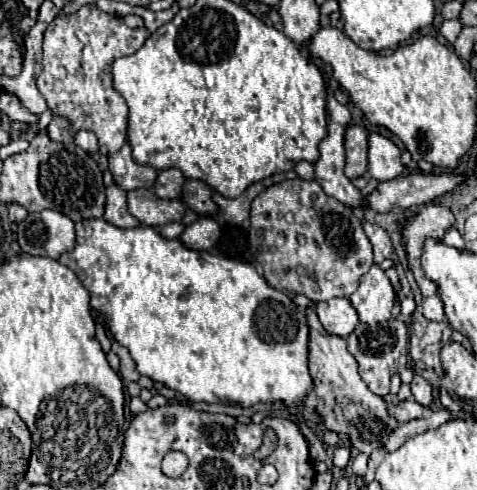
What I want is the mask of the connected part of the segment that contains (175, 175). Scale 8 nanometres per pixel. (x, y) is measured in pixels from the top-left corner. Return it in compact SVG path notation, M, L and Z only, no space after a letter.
M173 167L163 169L157 173L157 179L153 183L153 193L157 197L179 197L181 181L185 181L185 177L179 169L173 169Z

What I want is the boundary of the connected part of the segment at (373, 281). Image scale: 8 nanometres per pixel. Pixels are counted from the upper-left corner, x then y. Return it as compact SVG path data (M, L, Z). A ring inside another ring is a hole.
M373 265L369 273L361 277L357 291L349 299L357 309L359 321L375 329L378 323L391 317L391 309L395 305L395 291L383 269Z

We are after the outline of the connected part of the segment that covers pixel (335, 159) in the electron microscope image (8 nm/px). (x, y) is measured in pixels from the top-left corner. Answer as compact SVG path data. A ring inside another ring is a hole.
M329 89L329 95L327 95L327 111L329 111L329 125L327 125L327 137L325 141L321 141L321 157L319 161L315 163L315 181L323 187L323 191L329 195L329 197L335 197L339 199L343 205L351 207L353 211L359 211L363 205L365 205L365 197L361 195L361 191L351 183L351 179L345 177L343 173L343 167L345 167L345 149L343 149L343 133L345 133L345 127L351 119L351 113L345 105L341 105L333 95L331 95L331 89Z

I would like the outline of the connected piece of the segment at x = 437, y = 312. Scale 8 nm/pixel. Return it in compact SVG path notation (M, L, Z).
M437 295L427 297L427 299L423 301L423 315L425 315L429 321L443 321L443 319L445 319L443 305L441 305L441 299L439 299Z

